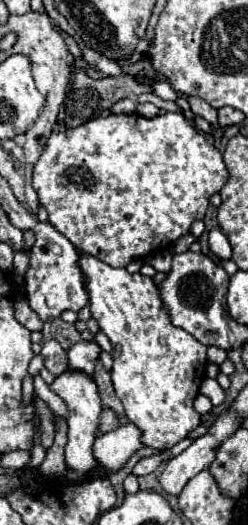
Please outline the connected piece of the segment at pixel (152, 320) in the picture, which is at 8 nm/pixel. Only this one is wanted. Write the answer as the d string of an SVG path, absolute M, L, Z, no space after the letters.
M82 253L80 267L86 275L86 289L90 295L90 311L98 321L102 333L110 339L114 351L112 365L112 383L114 391L120 397L126 419L142 431L142 445L156 451L168 451L180 443L192 431L192 425L200 425L200 415L194 411L192 401L198 395L200 383L206 377L206 347L198 343L190 333L180 327L174 327L170 321L170 311L164 307L158 285L140 273L128 273L126 269L114 269L100 259Z

